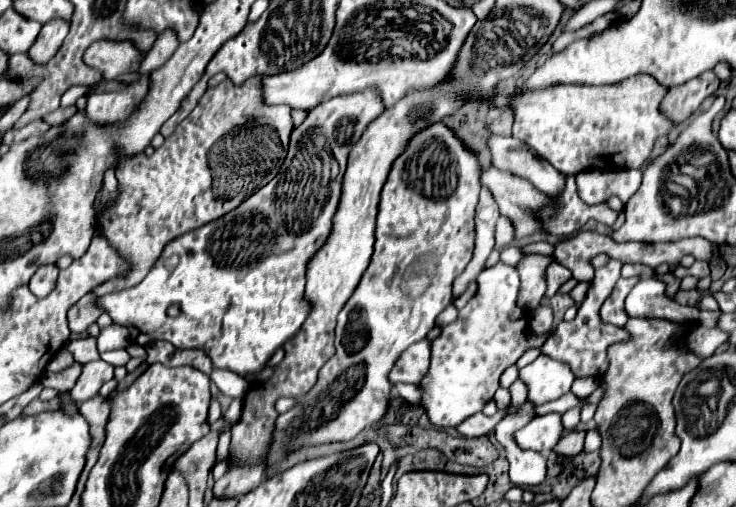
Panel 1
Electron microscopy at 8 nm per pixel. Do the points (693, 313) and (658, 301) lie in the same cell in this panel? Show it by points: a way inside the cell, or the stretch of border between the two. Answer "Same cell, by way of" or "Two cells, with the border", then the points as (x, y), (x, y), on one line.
Same cell, by way of (674, 307)

